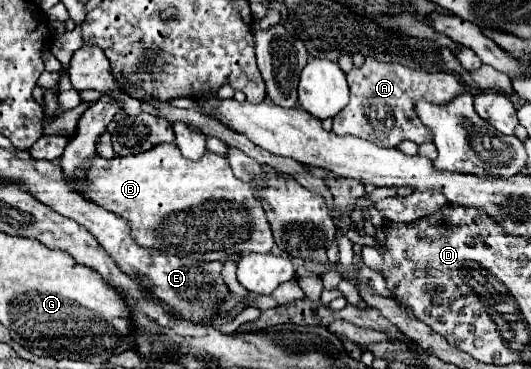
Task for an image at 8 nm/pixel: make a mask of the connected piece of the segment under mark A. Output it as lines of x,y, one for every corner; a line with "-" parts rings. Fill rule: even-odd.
366,58
362,68
352,68
348,74
350,104
334,116
332,132
338,136
356,136
370,140
382,148
394,148
404,140
424,144
432,142
432,132
420,122
416,114
416,102
426,100
436,106
446,106
456,96
464,94
466,88
454,74
446,72
420,72
402,64
384,64
374,58

